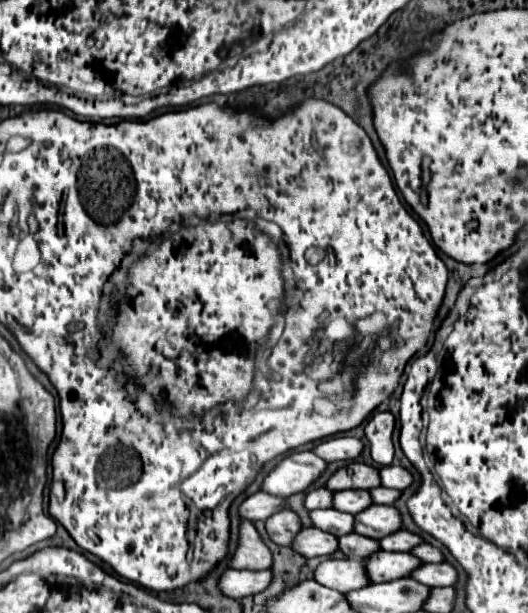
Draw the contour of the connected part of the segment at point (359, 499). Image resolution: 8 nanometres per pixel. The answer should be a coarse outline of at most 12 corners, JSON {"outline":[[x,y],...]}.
{"outline":[[341,490],[333,494],[339,512],[359,514],[371,504],[367,490]]}

